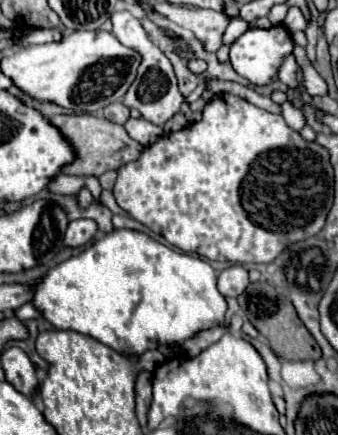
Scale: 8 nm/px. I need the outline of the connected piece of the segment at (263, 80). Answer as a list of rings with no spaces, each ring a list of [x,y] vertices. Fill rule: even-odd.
[[[280,23],[272,25],[270,29],[248,27],[232,45],[230,45],[230,63],[238,75],[248,79],[256,87],[264,87],[278,79],[278,69],[288,55],[294,51],[294,39],[290,31]]]

